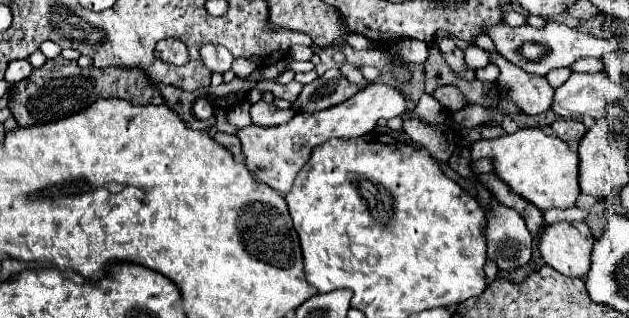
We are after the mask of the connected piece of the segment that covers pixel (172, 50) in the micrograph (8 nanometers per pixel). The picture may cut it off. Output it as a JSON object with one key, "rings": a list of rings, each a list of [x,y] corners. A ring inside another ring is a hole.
{"rings":[[[161,40],[157,44],[155,54],[157,54],[157,58],[161,58],[163,62],[169,62],[173,66],[183,66],[189,60],[187,46],[181,40]]]}

